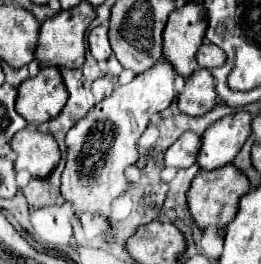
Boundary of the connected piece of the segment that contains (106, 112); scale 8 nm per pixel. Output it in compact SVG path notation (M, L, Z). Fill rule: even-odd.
M162 58L150 70L138 74L132 82L116 86L114 92L98 102L92 112L88 112L68 134L66 134L66 168L62 172L62 196L74 202L76 216L82 212L98 212L102 216L110 214L110 202L128 188L124 178L124 168L138 160L136 140L146 130L150 116L162 112L170 106L176 96L174 90L176 72L172 64Z

